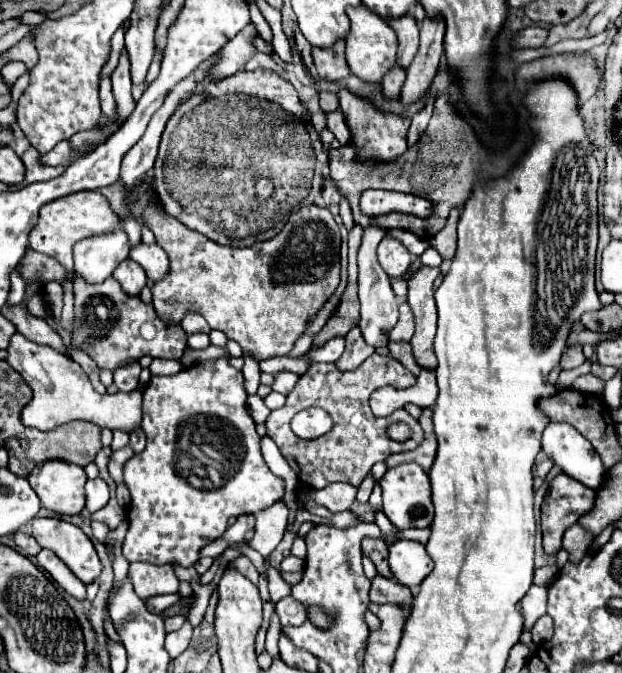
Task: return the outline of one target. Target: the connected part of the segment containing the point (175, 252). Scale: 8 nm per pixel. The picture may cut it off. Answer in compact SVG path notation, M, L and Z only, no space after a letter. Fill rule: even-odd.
M149 199L143 211L143 225L155 233L157 245L165 249L171 261L169 277L151 288L152 304L157 315L167 323L181 323L187 313L203 313L211 329L219 329L229 339L235 339L241 349L245 353L251 353L257 361L275 355L287 355L293 341L303 333L307 319L317 313L317 309L331 297L331 293L339 285L339 261L329 255L329 225L333 223L335 219L327 207L301 205L301 209L295 209L291 213L281 233L273 239L253 243L251 247L231 247L219 245L209 237L185 227L177 217L171 217L163 211L161 205Z

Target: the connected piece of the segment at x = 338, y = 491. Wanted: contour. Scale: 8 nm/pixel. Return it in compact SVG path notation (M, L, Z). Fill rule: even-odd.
M333 483L327 485L325 489L299 489L299 497L311 497L315 503L327 507L329 511L345 511L353 505L355 501L355 485L351 483Z

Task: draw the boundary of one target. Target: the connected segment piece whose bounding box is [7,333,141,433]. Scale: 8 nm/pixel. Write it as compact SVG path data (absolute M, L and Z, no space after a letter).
M15 333L7 347L7 363L21 373L21 377L33 389L31 403L23 409L23 423L29 427L37 427L41 431L49 431L61 423L81 419L95 423L99 427L107 427L111 431L135 431L141 427L141 391L119 391L115 395L101 395L93 389L85 371L67 355L57 353L51 347L37 345L25 339L21 333Z

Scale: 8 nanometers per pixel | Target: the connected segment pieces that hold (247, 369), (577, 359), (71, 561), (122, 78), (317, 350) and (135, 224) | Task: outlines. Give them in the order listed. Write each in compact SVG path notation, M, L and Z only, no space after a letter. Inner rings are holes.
M244 354L244 366L242 373L244 376L244 385L248 395L257 394L258 387L260 385L260 367L258 362L250 355Z
M573 345L569 347L567 353L561 357L559 367L561 367L561 369L575 369L575 367L579 367L583 361L585 361L585 355L583 355L582 346Z
M33 519L33 537L41 547L51 549L85 585L101 573L101 561L91 539L75 525L61 519Z
M121 51L119 65L111 73L111 83L113 83L113 95L117 101L117 119L125 121L133 113L133 95L131 95L131 77L129 77L129 57L127 51Z
M333 337L329 341L325 341L323 345L319 347L311 347L307 351L307 357L309 357L309 363L333 363L337 361L337 357L341 357L343 353L343 347L345 347L345 339L343 337Z
M125 217L123 227L125 227L125 233L129 237L129 245L137 247L141 243L141 223L135 217Z

